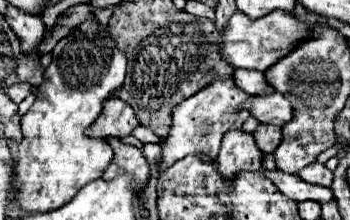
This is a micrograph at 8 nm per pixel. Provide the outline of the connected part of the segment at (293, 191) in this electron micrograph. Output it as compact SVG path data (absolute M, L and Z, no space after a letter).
M280 169L274 171L264 171L264 175L278 187L280 193L284 193L292 201L318 201L318 203L328 203L334 193L328 187L318 187L302 181L298 175L284 173Z

